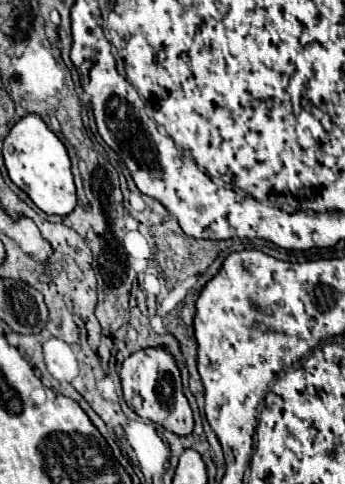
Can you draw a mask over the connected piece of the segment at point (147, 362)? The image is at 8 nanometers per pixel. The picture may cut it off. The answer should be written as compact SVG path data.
M153 347L131 353L123 361L119 375L123 383L123 397L139 417L147 417L177 435L189 435L193 431L193 413L183 393L181 371L177 369L175 357L167 347Z

